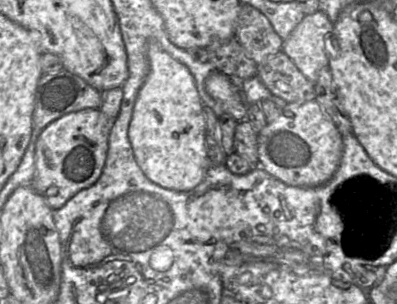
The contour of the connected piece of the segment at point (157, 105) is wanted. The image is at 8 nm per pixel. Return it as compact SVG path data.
M156 41L149 42L147 56L149 73L137 95L128 128L134 158L156 185L189 191L202 182L211 165L206 151L204 105L185 65L172 58Z

